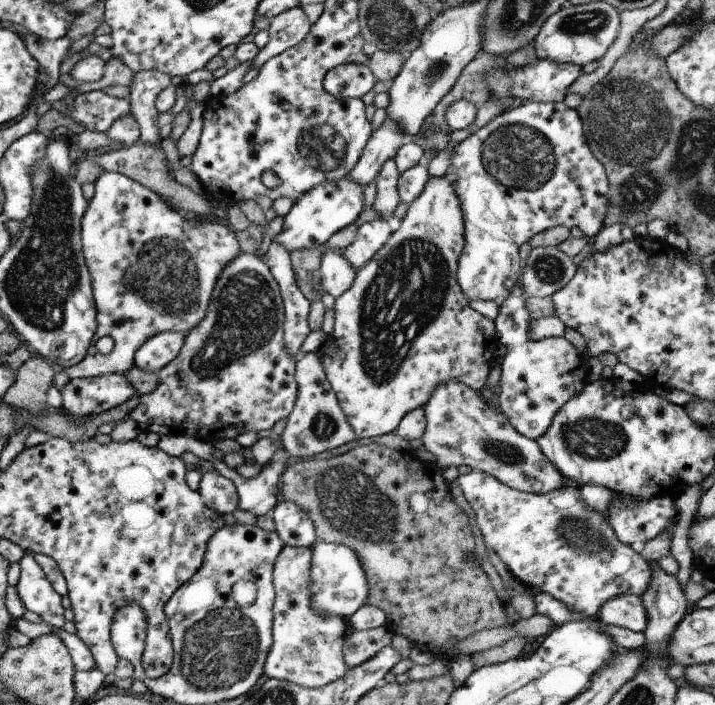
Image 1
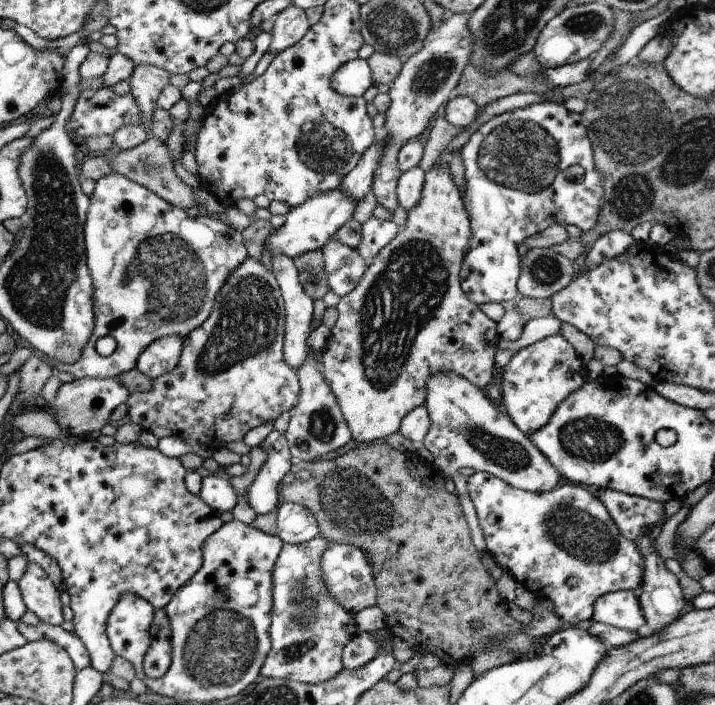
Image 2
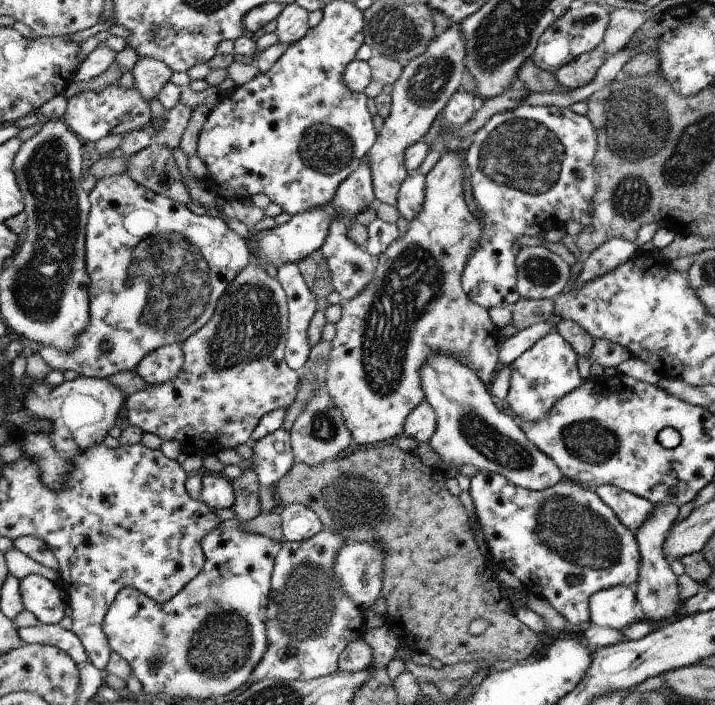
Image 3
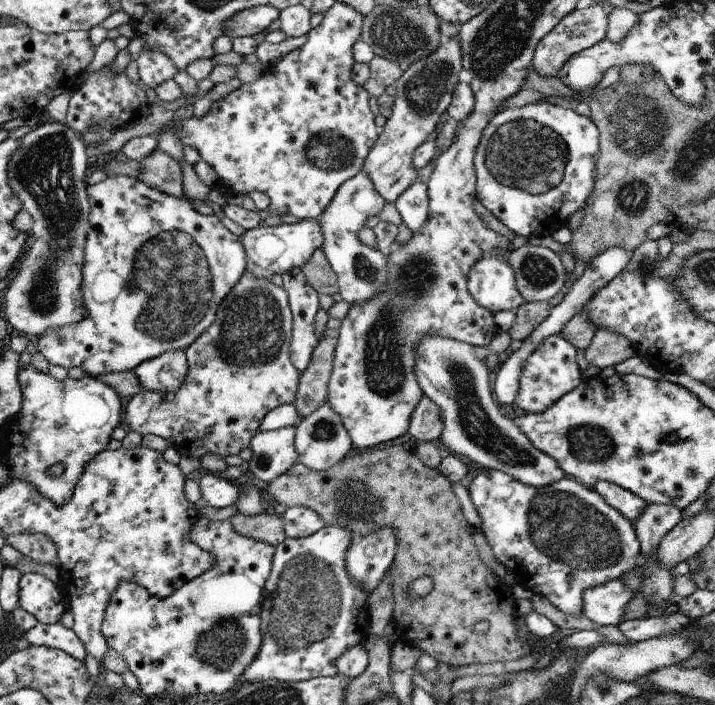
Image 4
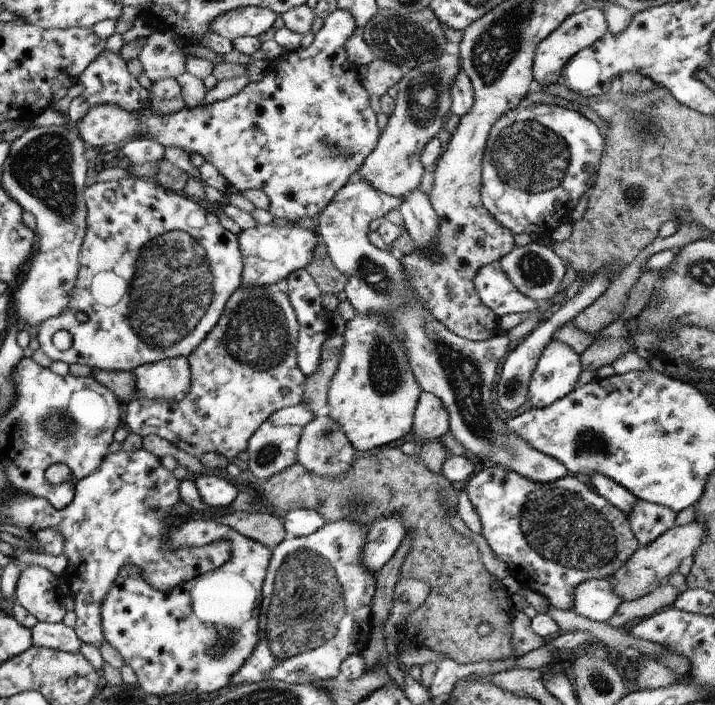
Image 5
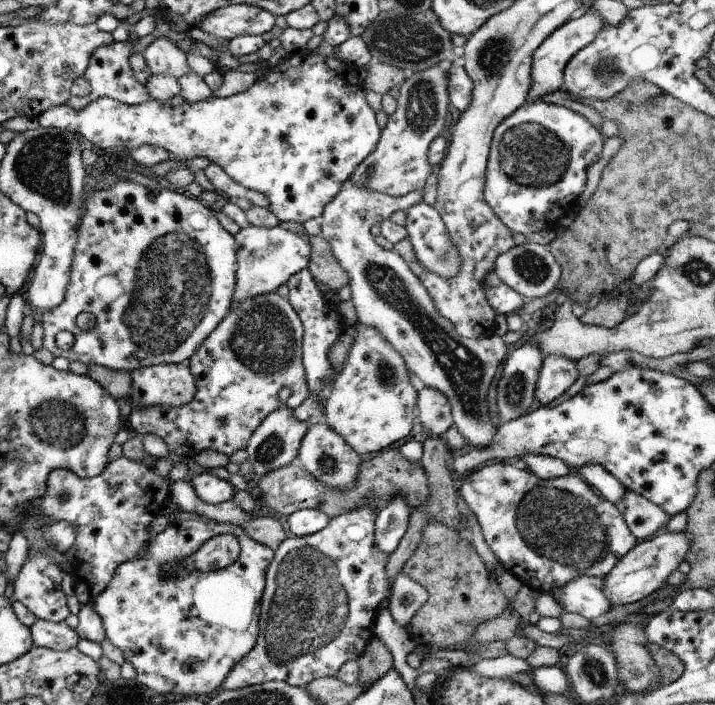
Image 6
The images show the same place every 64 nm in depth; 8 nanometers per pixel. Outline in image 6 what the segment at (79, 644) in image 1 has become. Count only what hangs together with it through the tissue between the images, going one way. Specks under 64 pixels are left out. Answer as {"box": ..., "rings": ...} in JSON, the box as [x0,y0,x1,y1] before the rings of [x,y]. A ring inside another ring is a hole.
{"box":[30,619,79,651],"rings":[[[43,619],[30,628],[35,647],[47,647],[58,651],[68,651],[79,645],[79,634],[64,622],[52,623]]]}

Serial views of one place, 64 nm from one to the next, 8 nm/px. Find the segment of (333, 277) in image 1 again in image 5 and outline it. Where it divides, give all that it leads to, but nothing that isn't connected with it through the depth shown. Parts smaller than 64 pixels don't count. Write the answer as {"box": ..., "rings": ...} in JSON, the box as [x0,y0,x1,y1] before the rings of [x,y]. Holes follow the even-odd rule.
{"box":[317,179,569,484],"rings":[[[363,179],[351,180],[335,195],[334,201],[318,218],[317,232],[326,246],[329,258],[334,267],[347,279],[344,286],[346,298],[355,309],[355,313],[388,315],[393,321],[392,329],[401,339],[405,347],[409,364],[422,391],[435,395],[444,406],[449,417],[449,432],[458,445],[462,445],[462,453],[475,457],[480,462],[490,461],[506,471],[515,471],[527,480],[549,484],[569,475],[566,468],[554,458],[539,452],[528,445],[518,434],[508,429],[507,422],[498,418],[492,404],[492,389],[498,372],[498,362],[509,353],[510,340],[506,332],[499,331],[486,341],[470,341],[459,338],[437,322],[419,302],[404,281],[400,257],[392,250],[383,251],[373,246],[368,239],[369,224],[377,217],[384,217],[389,210],[398,209],[404,197],[392,197],[375,190]]]}

